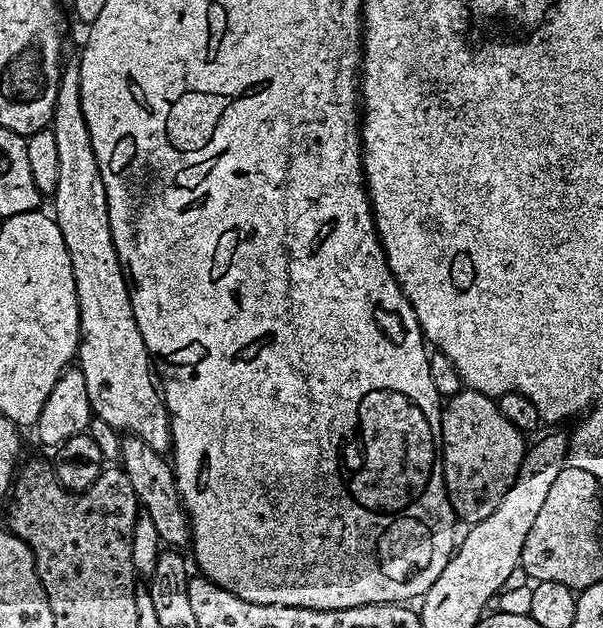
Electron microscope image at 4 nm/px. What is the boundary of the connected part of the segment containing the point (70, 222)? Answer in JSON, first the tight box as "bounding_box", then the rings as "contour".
{"bounding_box":[49,63,171,454],"contour":[[[71,63],[63,70],[63,76],[59,78],[59,90],[57,91],[57,103],[55,104],[55,114],[51,116],[51,124],[49,126],[51,132],[57,141],[57,183],[53,200],[55,200],[55,209],[53,208],[53,216],[57,227],[61,227],[61,239],[65,239],[65,247],[69,251],[69,263],[73,263],[73,279],[77,287],[77,303],[79,304],[79,351],[77,354],[77,367],[85,375],[85,391],[89,395],[89,403],[91,404],[92,414],[96,418],[99,417],[111,429],[120,429],[120,434],[130,435],[141,439],[145,443],[149,443],[149,447],[153,447],[153,451],[166,454],[171,448],[171,421],[167,415],[167,404],[163,402],[163,394],[160,386],[157,384],[156,378],[153,376],[153,362],[147,353],[145,347],[145,339],[141,339],[141,331],[137,327],[137,319],[133,315],[133,307],[131,306],[131,290],[127,284],[127,278],[123,271],[123,264],[119,261],[117,255],[117,247],[113,243],[113,231],[109,227],[109,207],[107,206],[107,196],[105,195],[105,183],[101,179],[101,171],[97,163],[97,155],[93,155],[93,143],[89,135],[89,127],[85,123],[85,115],[81,107],[81,79],[79,78],[78,64]]]}

